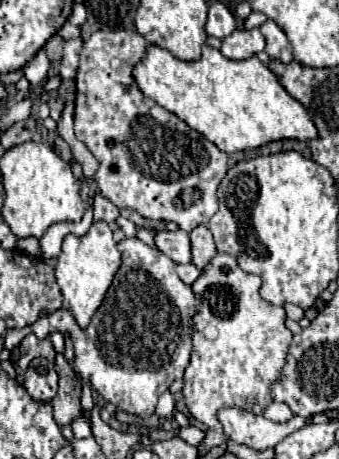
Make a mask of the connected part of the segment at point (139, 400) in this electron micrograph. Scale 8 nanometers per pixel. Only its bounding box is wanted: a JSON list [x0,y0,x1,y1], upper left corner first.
[31,237,197,417]

